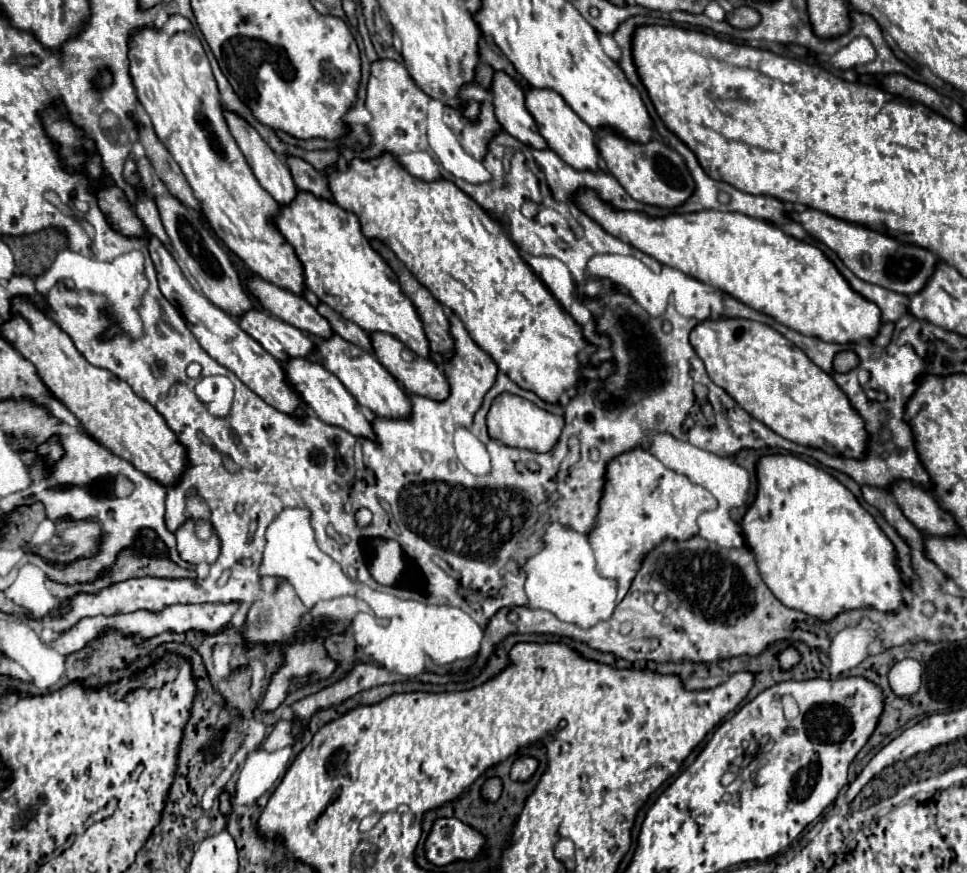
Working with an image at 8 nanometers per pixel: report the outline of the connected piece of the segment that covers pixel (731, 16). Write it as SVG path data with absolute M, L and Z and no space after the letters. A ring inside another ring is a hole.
M749 6L735 8L733 12L727 14L727 22L735 28L753 28L755 24L759 24L759 20L761 20L761 14Z

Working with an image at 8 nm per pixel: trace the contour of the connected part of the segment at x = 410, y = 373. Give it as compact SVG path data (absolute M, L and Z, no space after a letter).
M373 332L369 334L373 352L377 356L377 360L403 384L403 388L407 392L413 392L417 396L427 396L433 400L445 400L447 398L447 378L443 376L443 372L439 370L439 366L427 358L417 356L415 352L411 352L403 342L399 342L395 336L387 334L387 332Z

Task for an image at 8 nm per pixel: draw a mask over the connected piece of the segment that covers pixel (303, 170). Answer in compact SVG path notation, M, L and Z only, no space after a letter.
M287 156L287 166L289 172L293 176L293 182L299 190L311 192L317 198L325 198L325 200L333 200L329 188L327 188L327 180L321 172L317 172L309 162L295 158L295 156Z

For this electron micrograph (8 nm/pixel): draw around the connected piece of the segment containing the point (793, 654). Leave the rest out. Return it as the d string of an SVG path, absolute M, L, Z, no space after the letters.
M787 646L785 650L781 650L777 654L777 660L779 660L781 670L791 670L793 666L797 666L801 662L801 652L795 646Z

